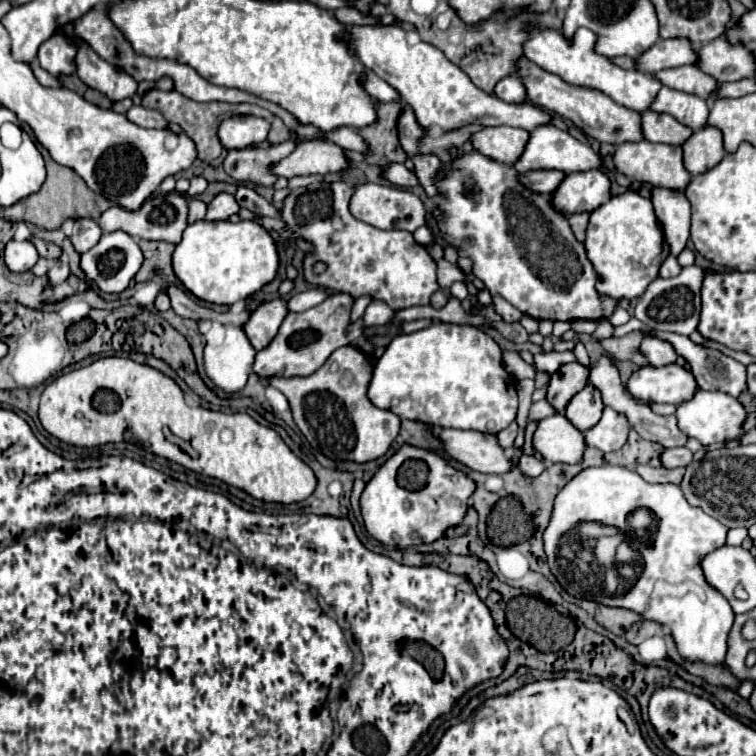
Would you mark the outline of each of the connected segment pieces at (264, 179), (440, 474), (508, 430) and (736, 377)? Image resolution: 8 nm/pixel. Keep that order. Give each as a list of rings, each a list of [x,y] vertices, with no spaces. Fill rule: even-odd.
[[[283,141],[269,149],[265,147],[249,147],[229,151],[225,159],[225,171],[235,181],[259,181],[261,185],[273,185],[277,181],[275,175],[269,173],[267,165],[287,157],[295,149],[293,141]]]
[[[403,445],[391,459],[387,459],[387,463],[367,483],[361,495],[363,523],[367,533],[383,545],[395,545],[405,549],[409,545],[431,543],[439,539],[449,527],[461,523],[473,491],[475,483],[465,473],[455,471],[443,457],[425,449]],[[407,459],[421,459],[427,463],[429,475],[425,487],[405,489],[397,485],[397,471]]]
[[[515,421],[509,427],[505,427],[503,431],[497,433],[497,441],[499,441],[501,447],[511,447],[513,441],[515,441],[515,437],[517,437],[517,423]]]
[[[643,329],[641,331],[643,337],[657,337],[661,341],[669,341],[673,345],[673,349],[677,351],[677,355],[681,355],[689,367],[691,367],[691,373],[697,381],[697,385],[701,389],[717,389],[717,391],[725,391],[729,393],[731,397],[739,397],[741,391],[747,389],[747,383],[745,383],[745,365],[739,363],[737,359],[717,351],[717,349],[711,349],[711,347],[703,347],[703,345],[697,345],[693,343],[689,337],[685,335],[679,335],[679,333],[665,333],[665,331],[655,331],[655,329]]]

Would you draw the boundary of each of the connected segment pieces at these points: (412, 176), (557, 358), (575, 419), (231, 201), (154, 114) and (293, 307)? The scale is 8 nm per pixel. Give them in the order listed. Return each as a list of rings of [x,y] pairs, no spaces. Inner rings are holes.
[[[393,163],[393,165],[389,165],[389,167],[385,169],[385,177],[387,177],[391,183],[401,185],[401,187],[413,187],[413,185],[419,183],[415,171],[409,171],[405,165],[397,165],[397,163]]]
[[[571,349],[539,353],[539,355],[535,355],[535,369],[555,373],[561,365],[567,365],[567,363],[573,363],[573,361],[577,361],[577,357],[575,357],[575,353]]]
[[[587,385],[585,389],[581,389],[567,405],[565,409],[565,417],[581,431],[591,429],[599,419],[601,419],[601,411],[603,411],[603,401],[601,401],[601,393],[593,387]]]
[[[219,193],[207,207],[207,221],[225,221],[239,211],[239,205],[233,195]]]
[[[131,107],[129,111],[127,111],[127,117],[133,121],[133,123],[137,123],[137,125],[141,125],[141,127],[153,127],[153,129],[167,129],[169,127],[169,121],[163,117],[163,113],[159,113],[159,111],[155,111],[155,109],[145,109],[145,107]]]
[[[309,289],[305,293],[299,293],[299,295],[293,295],[291,299],[287,299],[287,311],[291,313],[297,313],[297,311],[305,311],[309,307],[315,307],[319,305],[323,299],[327,297],[327,291],[325,289]]]

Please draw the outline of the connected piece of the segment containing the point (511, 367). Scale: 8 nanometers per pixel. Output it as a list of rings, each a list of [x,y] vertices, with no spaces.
[[[503,351],[503,365],[507,369],[509,375],[513,375],[515,379],[523,379],[523,377],[535,377],[535,369],[529,367],[519,351]]]

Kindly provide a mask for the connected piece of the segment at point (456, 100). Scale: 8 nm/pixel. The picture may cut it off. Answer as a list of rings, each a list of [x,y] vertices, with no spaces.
[[[365,25],[365,27],[349,27],[351,33],[351,51],[361,59],[361,63],[375,71],[383,81],[395,87],[401,93],[401,99],[407,107],[413,109],[417,123],[423,133],[437,127],[443,133],[477,123],[481,127],[491,125],[509,125],[521,129],[535,129],[537,125],[549,123],[549,115],[543,113],[535,105],[509,105],[495,95],[489,95],[469,81],[469,75],[457,69],[451,61],[445,59],[441,51],[437,51],[429,43],[409,45],[405,41],[405,33],[399,27],[381,27],[381,25]]]

